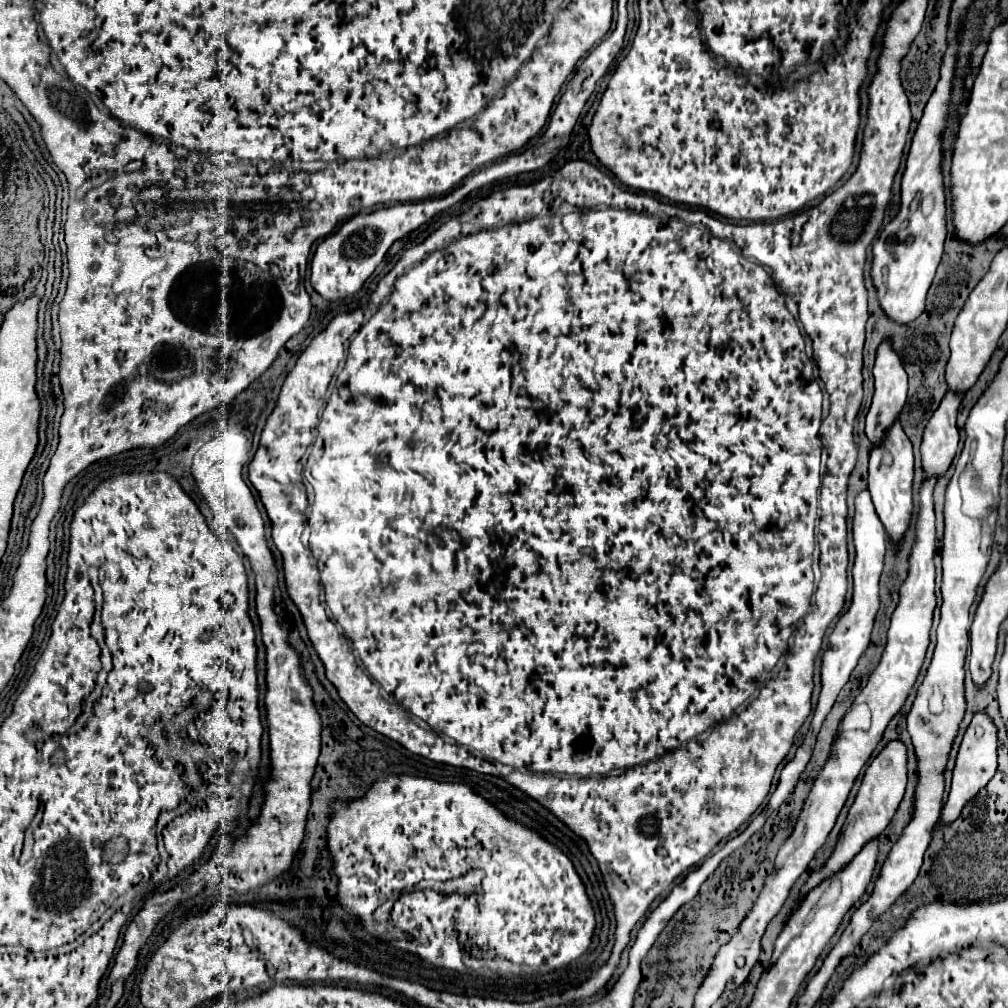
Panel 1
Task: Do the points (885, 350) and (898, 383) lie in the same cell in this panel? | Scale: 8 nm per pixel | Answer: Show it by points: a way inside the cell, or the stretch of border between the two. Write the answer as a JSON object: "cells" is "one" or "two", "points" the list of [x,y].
{"cells":"one","points":[[887,367]]}

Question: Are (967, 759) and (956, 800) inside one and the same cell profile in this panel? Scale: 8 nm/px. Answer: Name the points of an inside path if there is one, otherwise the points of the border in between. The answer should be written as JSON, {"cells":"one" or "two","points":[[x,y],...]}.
{"cells":"one","points":[[972,780]]}

